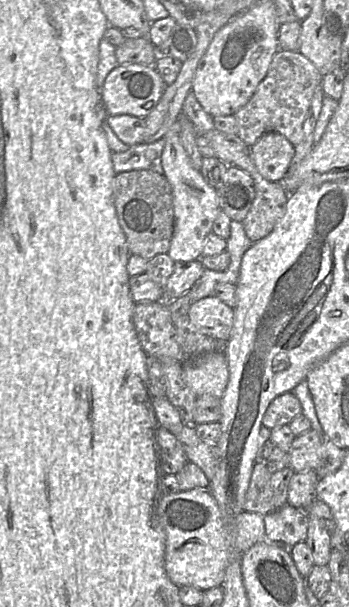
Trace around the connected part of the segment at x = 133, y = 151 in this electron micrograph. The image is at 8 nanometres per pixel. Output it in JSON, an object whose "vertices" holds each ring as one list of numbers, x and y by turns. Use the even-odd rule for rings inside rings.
{"vertices":[[164,136,149,144,129,146,125,152,112,153,112,164,116,174,132,170,151,170,164,174,162,154,165,145]]}

